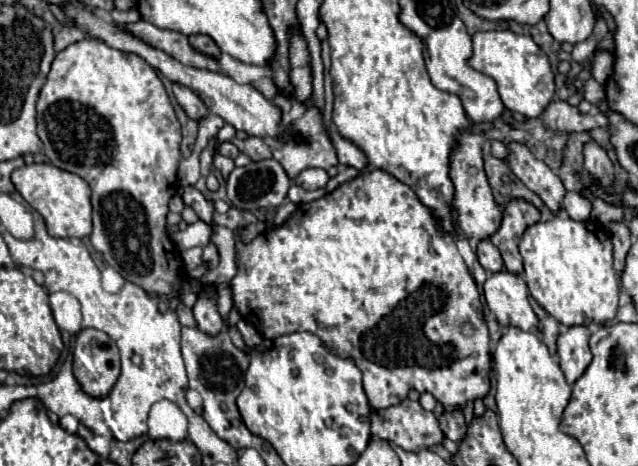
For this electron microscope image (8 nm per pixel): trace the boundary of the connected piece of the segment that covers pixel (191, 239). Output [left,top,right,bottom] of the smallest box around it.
[182,221,210,249]

